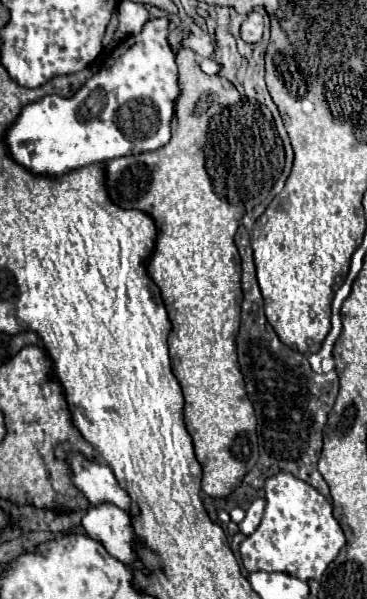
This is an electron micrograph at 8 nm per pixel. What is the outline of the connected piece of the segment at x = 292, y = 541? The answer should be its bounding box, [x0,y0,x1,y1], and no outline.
[241,472,345,580]

